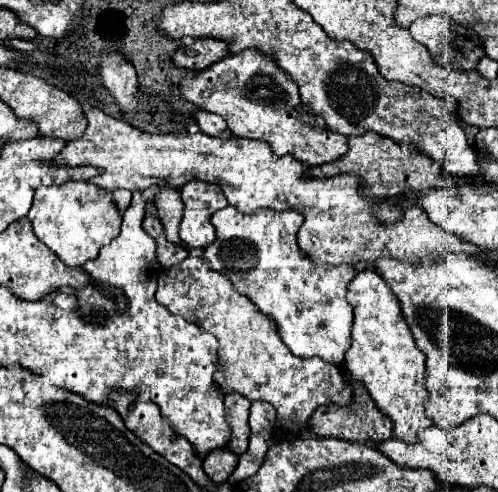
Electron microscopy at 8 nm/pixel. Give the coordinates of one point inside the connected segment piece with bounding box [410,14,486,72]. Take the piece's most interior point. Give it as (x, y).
(440, 37)

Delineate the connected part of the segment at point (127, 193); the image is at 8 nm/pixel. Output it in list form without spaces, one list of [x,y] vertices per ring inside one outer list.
[[[118,188],[118,190],[114,190],[112,194],[118,210],[121,213],[124,213],[131,203],[132,192],[130,190],[122,190],[122,188]]]

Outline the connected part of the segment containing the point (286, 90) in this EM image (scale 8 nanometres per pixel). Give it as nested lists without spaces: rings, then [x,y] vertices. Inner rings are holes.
[[[250,50],[236,58],[226,56],[200,72],[184,76],[178,88],[180,94],[196,108],[220,114],[228,122],[234,136],[262,140],[270,144],[276,156],[292,154],[296,160],[316,166],[332,162],[348,150],[346,136],[326,132],[320,118],[296,114],[296,106],[300,106],[296,86],[292,86],[292,82],[288,82],[288,78],[284,78],[284,74],[280,74],[280,70],[276,70],[268,58],[260,58],[260,54],[252,54]]]

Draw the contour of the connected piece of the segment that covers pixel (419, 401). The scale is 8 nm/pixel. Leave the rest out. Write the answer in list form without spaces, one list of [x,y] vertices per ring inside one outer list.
[[[374,270],[356,272],[348,284],[346,298],[354,308],[352,346],[346,352],[346,368],[352,378],[366,386],[376,406],[392,418],[394,436],[404,442],[416,442],[418,432],[432,426],[432,420],[426,416],[426,356],[416,346],[398,300],[380,274]]]

